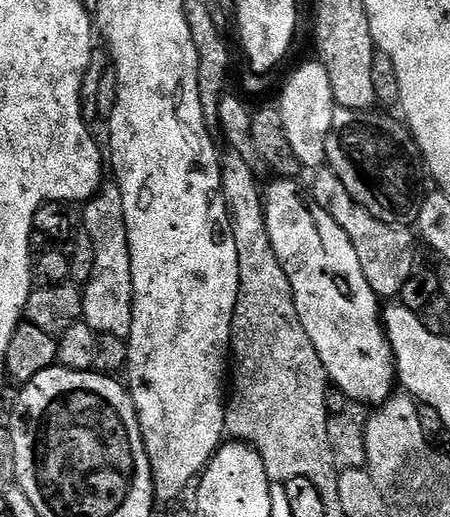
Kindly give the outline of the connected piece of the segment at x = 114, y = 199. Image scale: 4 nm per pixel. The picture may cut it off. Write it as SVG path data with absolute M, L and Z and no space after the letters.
M109 186L103 189L102 194L97 194L87 201L92 208L84 204L82 216L84 228L92 239L92 277L88 285L83 285L84 298L83 323L90 325L93 330L102 336L114 334L114 338L122 338L127 341L132 323L134 322L134 310L132 309L132 295L134 294L134 282L132 281L132 263L130 262L130 246L128 245L128 231L124 225L124 207L120 201L120 193L115 187Z

